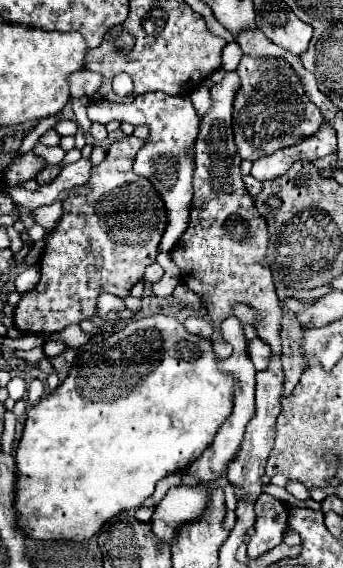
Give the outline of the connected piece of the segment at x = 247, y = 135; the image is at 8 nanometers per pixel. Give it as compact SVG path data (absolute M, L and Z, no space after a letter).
M243 56L237 74L241 76L241 88L235 96L233 132L241 160L255 162L261 156L295 146L317 134L323 124L323 116L305 96L299 76L289 68L289 64L285 64L285 60Z

